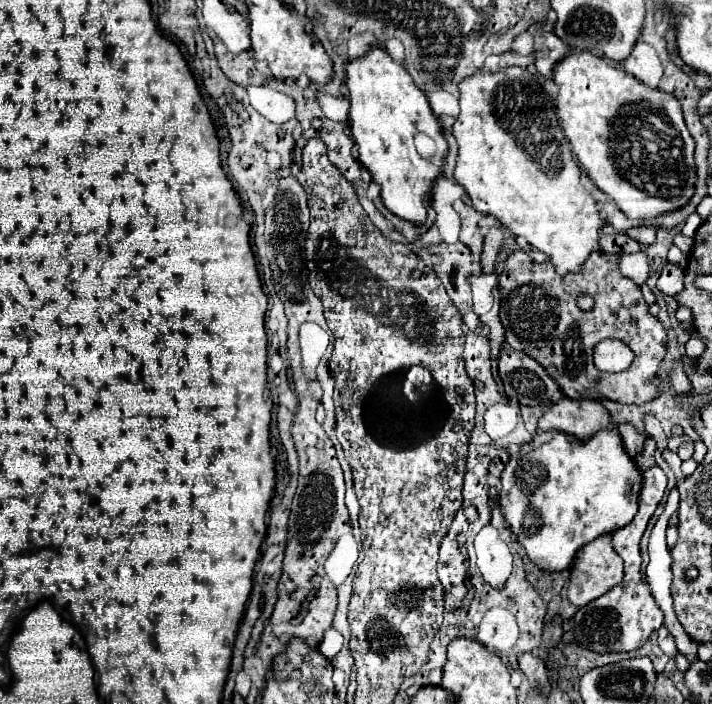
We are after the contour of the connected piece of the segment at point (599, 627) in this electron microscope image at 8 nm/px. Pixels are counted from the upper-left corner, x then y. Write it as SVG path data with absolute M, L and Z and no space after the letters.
M652 467L652 469L644 471L644 487L642 487L642 495L640 495L638 513L628 527L614 531L614 547L624 561L624 579L620 585L612 587L602 597L580 607L578 613L572 617L572 629L582 647L592 649L596 653L634 651L634 649L640 649L648 641L652 631L658 631L662 627L664 615L662 615L660 607L654 603L652 591L640 573L640 563L642 563L640 539L646 531L646 525L648 525L652 513L656 511L660 499L664 497L664 491L666 491L664 471L660 467Z

